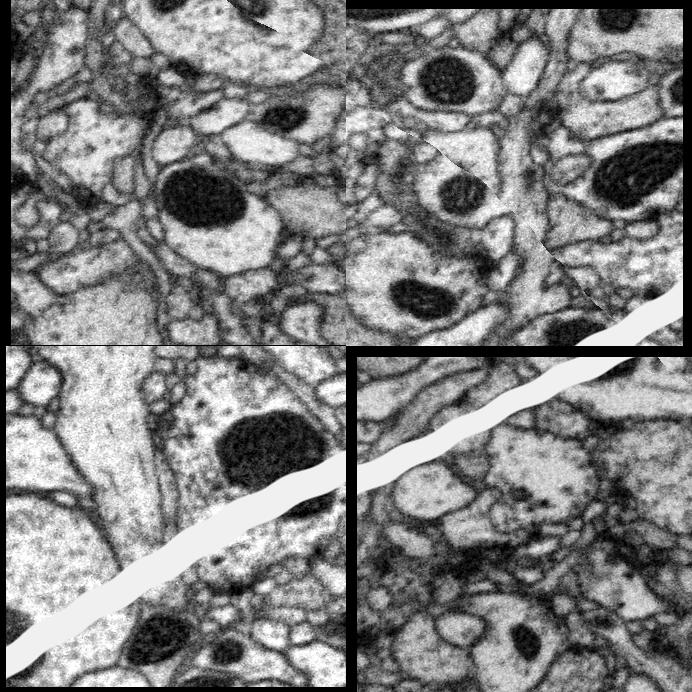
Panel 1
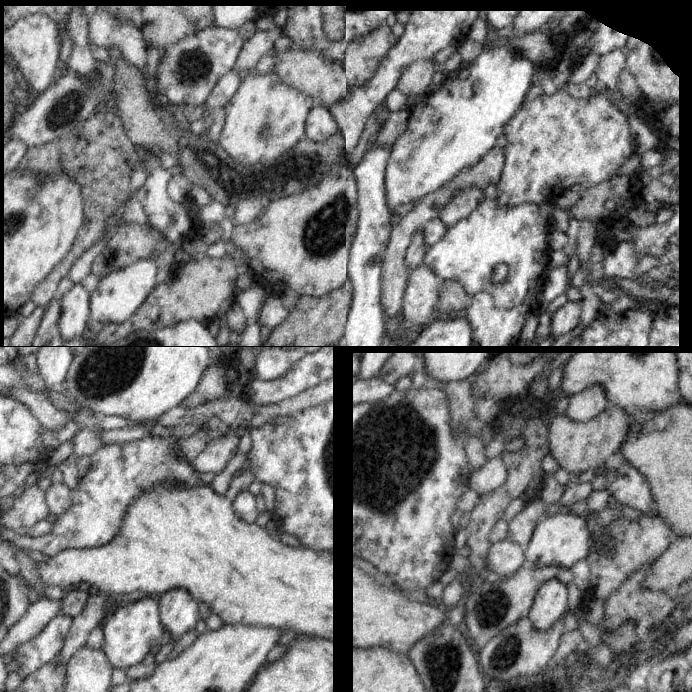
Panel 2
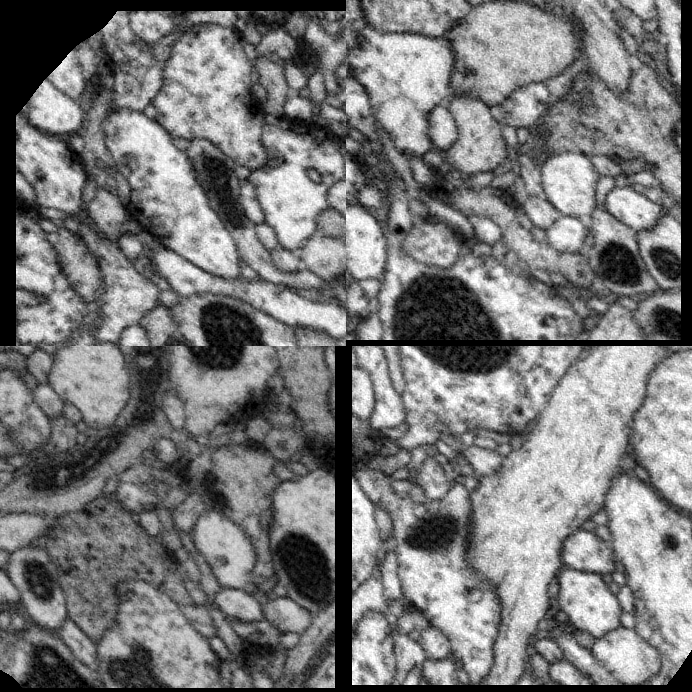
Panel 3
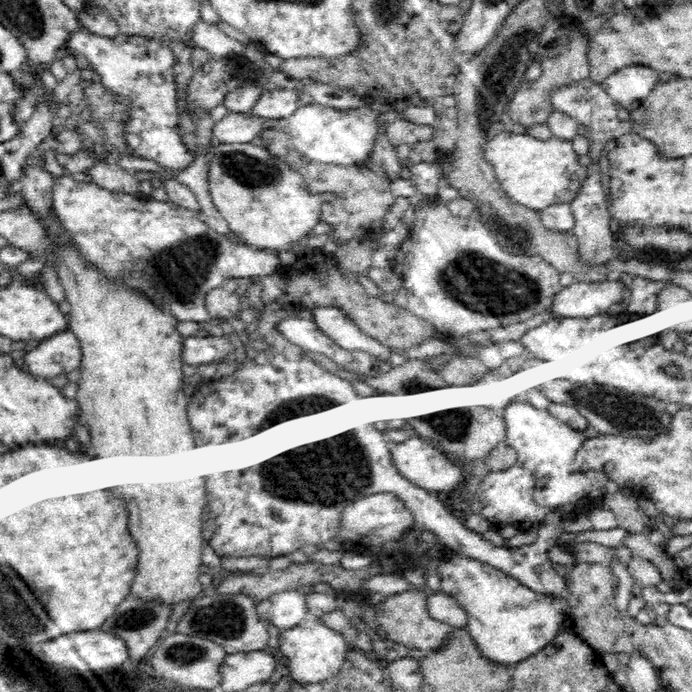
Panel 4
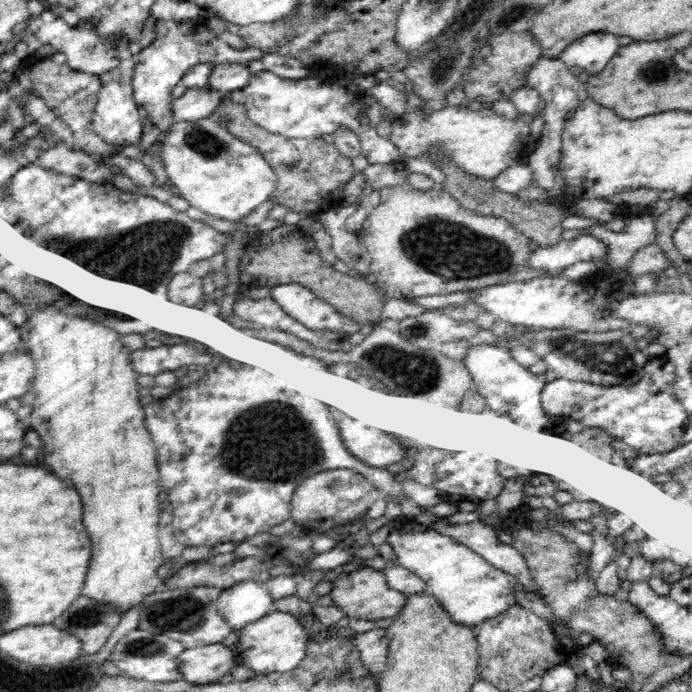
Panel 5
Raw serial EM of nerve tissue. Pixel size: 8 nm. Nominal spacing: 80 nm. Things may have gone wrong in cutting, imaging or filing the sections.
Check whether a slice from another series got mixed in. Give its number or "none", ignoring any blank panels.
none

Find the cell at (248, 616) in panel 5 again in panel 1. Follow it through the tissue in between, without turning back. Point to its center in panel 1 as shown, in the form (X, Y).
(273, 635)

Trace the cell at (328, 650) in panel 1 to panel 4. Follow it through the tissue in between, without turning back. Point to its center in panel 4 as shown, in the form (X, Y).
(314, 651)

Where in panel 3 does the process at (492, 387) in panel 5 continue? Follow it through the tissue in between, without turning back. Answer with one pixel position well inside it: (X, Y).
(292, 200)

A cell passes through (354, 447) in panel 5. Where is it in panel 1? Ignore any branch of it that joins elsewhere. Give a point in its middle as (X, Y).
(426, 491)

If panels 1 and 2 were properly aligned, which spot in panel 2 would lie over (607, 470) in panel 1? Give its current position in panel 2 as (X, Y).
(530, 188)

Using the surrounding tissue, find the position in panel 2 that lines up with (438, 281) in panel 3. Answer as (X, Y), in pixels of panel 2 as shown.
(433, 441)

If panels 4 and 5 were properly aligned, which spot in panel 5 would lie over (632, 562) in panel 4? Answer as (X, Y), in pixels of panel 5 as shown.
(588, 537)

